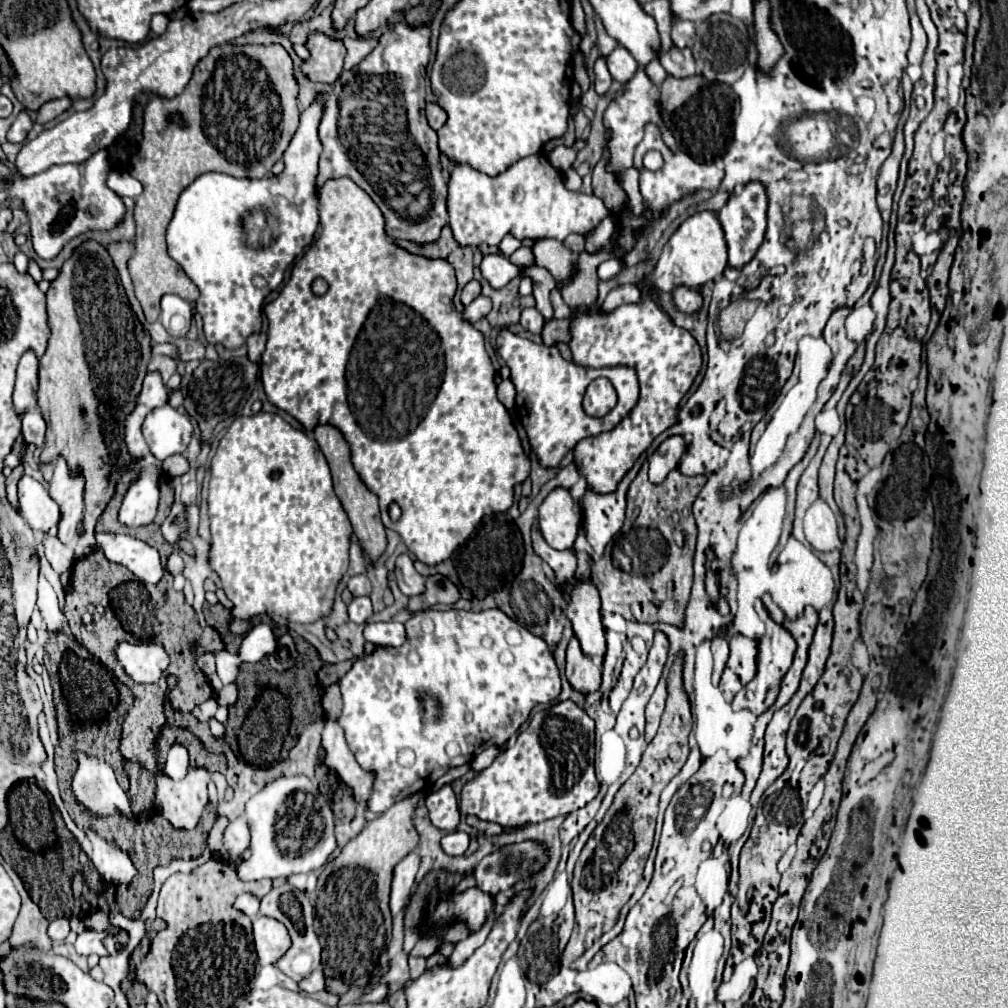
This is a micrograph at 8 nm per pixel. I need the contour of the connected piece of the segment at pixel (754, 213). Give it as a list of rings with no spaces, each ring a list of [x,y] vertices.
[[[750,182],[748,186],[744,186],[742,192],[732,194],[726,206],[718,212],[718,220],[724,230],[724,240],[728,246],[728,264],[732,268],[742,268],[744,264],[748,264],[754,258],[756,250],[760,248],[760,242],[764,240],[764,230],[766,230],[764,186],[760,186],[760,182]]]

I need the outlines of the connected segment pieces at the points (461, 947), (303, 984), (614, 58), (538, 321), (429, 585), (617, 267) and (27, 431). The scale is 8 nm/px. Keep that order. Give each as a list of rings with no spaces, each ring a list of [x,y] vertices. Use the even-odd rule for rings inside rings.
[[[490,912],[488,914],[488,920],[486,920],[486,924],[478,930],[478,932],[474,932],[474,934],[470,934],[466,940],[462,940],[462,942],[458,942],[456,944],[456,948],[454,948],[454,952],[452,952],[452,956],[448,958],[448,964],[452,964],[452,966],[460,966],[484,940],[486,940],[486,936],[488,936],[488,932],[490,932],[490,928],[492,928],[492,924],[494,924],[494,912]]]
[[[314,970],[310,976],[306,976],[304,980],[300,980],[298,986],[300,986],[302,992],[308,992],[308,994],[324,990],[324,972],[322,970]]]
[[[618,46],[614,52],[610,52],[606,56],[606,60],[608,60],[608,70],[612,74],[612,80],[616,80],[620,84],[628,84],[634,78],[636,70],[638,70],[638,62],[622,46]]]
[[[524,308],[522,316],[520,316],[520,324],[532,334],[540,334],[542,326],[544,326],[544,318],[536,308]]]
[[[428,576],[426,578],[426,592],[420,596],[414,596],[408,600],[406,610],[410,614],[416,614],[420,610],[428,610],[436,604],[454,604],[460,598],[458,588],[444,576]]]
[[[610,260],[610,262],[602,262],[598,266],[598,278],[600,280],[610,280],[612,276],[616,276],[620,270],[624,268],[624,264],[620,260]]]
[[[38,408],[30,410],[24,418],[22,418],[22,434],[26,438],[28,444],[36,444],[38,448],[44,444],[44,434],[46,434],[46,422],[40,414]]]

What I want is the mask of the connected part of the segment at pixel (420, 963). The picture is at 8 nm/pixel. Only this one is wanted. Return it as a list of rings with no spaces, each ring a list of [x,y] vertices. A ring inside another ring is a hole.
[[[410,956],[408,962],[410,962],[410,980],[416,980],[426,970],[426,958]]]

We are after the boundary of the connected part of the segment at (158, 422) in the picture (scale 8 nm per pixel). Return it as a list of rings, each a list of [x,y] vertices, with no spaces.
[[[164,404],[146,416],[142,432],[152,456],[166,460],[168,456],[186,452],[192,436],[192,424],[188,416],[180,414],[170,404]]]

